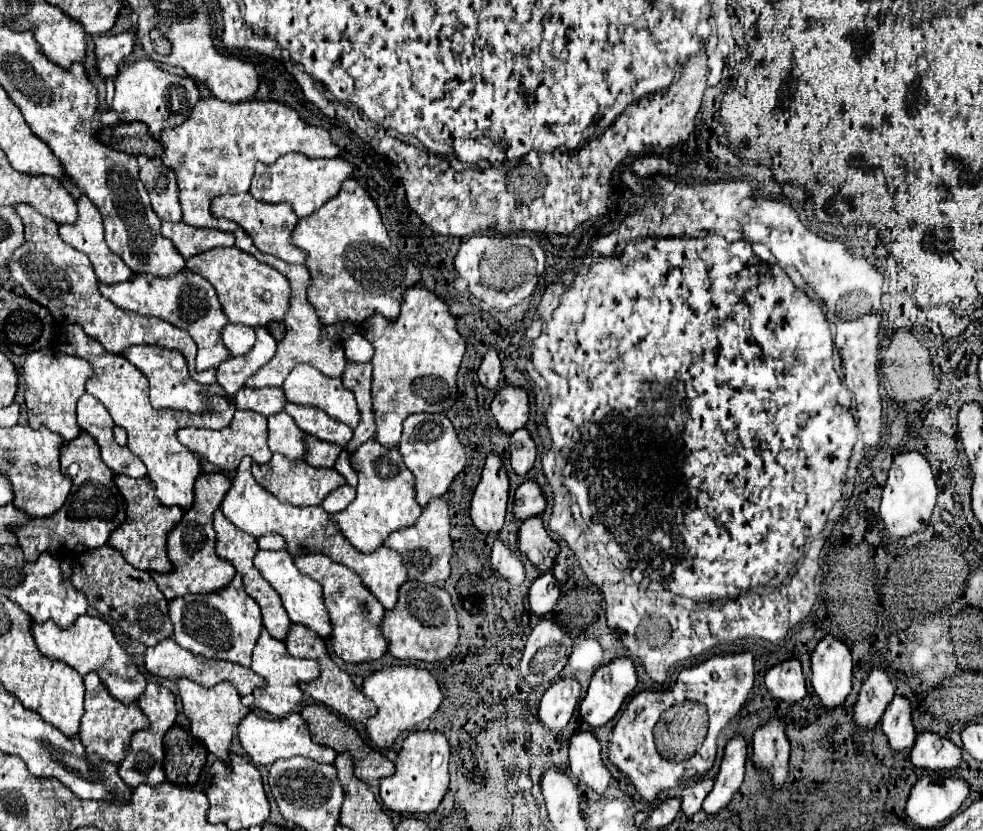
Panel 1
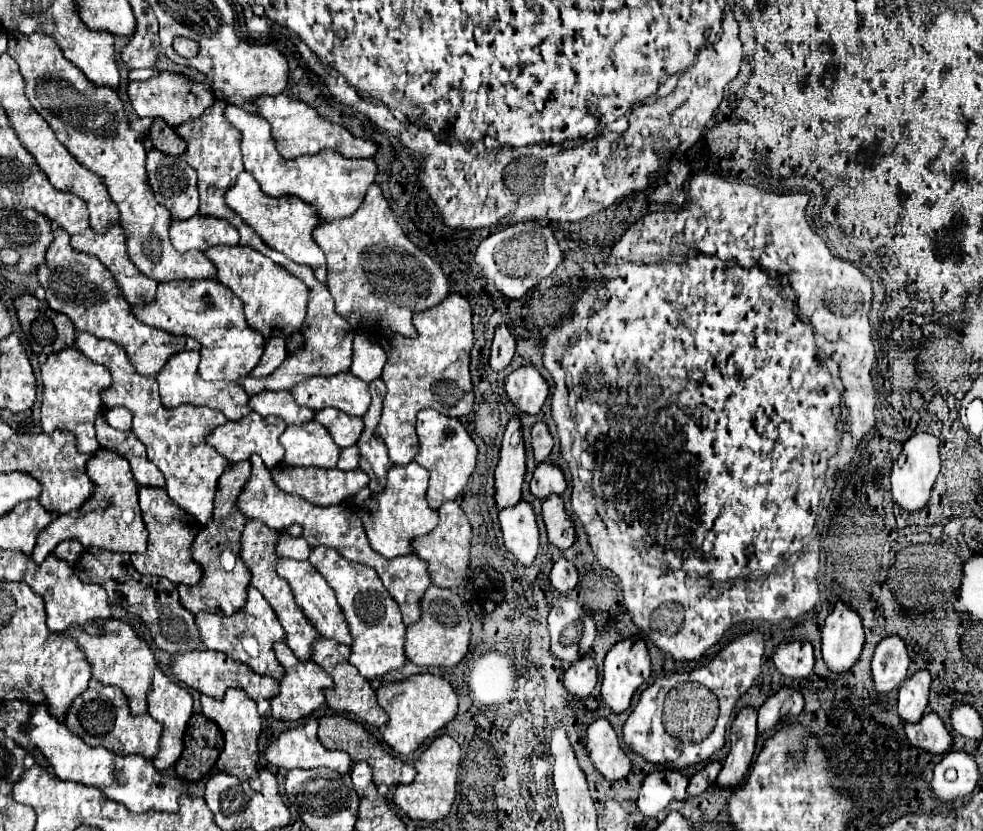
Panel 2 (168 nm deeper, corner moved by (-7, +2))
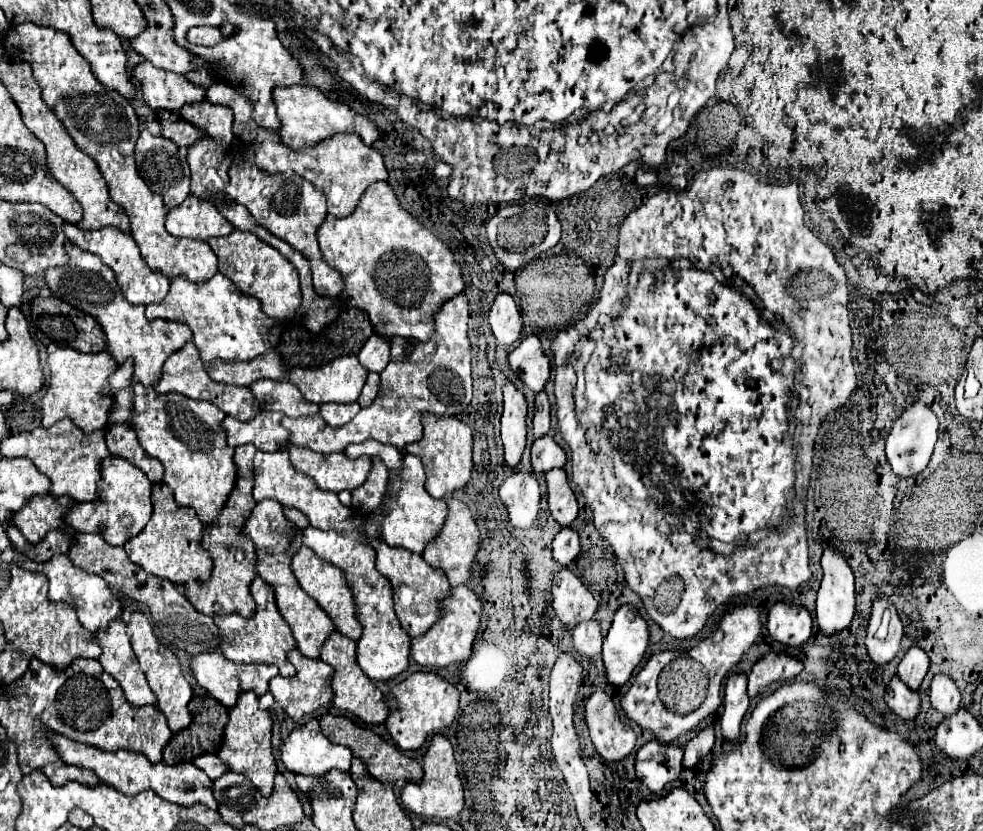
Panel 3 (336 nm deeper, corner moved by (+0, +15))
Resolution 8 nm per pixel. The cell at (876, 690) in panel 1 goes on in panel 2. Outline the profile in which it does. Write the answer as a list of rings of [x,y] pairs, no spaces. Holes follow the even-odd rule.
[[[886,636],[876,646],[872,658],[872,676],[878,692],[894,690],[904,678],[908,670],[910,658],[906,652],[906,644],[900,636]]]

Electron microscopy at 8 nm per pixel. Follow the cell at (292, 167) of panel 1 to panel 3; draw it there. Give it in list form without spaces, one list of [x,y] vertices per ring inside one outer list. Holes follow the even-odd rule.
[[[215,81],[207,89],[207,99],[215,105],[225,105],[225,107],[233,109],[233,113],[235,113],[233,135],[235,135],[237,143],[255,149],[255,163],[261,171],[265,171],[265,173],[295,171],[305,181],[313,183],[319,191],[325,193],[327,213],[333,217],[347,217],[357,207],[361,193],[373,181],[387,179],[387,169],[385,169],[381,153],[375,151],[373,147],[367,147],[357,135],[333,135],[313,147],[303,147],[299,151],[285,149],[285,145],[279,143],[279,135],[273,129],[265,129],[255,123],[251,101],[247,97],[243,97],[235,87],[227,85],[225,81]]]

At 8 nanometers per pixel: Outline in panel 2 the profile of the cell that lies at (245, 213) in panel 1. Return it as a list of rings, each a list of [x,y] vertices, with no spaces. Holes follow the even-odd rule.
[[[246,172],[236,178],[234,186],[226,192],[224,200],[248,226],[252,226],[258,232],[258,236],[270,248],[286,254],[290,260],[294,260],[298,264],[310,266],[314,270],[318,282],[326,286],[324,252],[318,248],[318,244],[312,238],[312,230],[320,224],[320,216],[316,214],[316,210],[312,210],[312,206],[308,206],[306,202],[300,202],[300,198],[296,198],[296,196],[284,196],[284,198],[266,196],[260,190],[260,184],[256,182],[256,178],[252,178],[252,174],[246,174]]]

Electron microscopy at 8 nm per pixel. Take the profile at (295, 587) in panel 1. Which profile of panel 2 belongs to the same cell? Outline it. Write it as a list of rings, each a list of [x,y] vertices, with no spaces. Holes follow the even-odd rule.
[[[280,558],[276,572],[278,572],[280,578],[288,580],[288,584],[290,584],[290,588],[294,592],[296,604],[304,610],[304,614],[310,618],[310,622],[318,628],[318,632],[324,638],[330,638],[330,640],[336,640],[340,644],[352,646],[352,636],[350,636],[350,630],[348,630],[348,624],[346,624],[346,618],[344,618],[344,612],[336,602],[334,590],[328,586],[328,582],[322,578],[322,574],[308,560],[298,562],[298,560]]]

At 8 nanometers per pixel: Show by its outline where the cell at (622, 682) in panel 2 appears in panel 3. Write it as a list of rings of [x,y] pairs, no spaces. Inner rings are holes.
[[[623,605],[619,607],[619,611],[613,617],[611,629],[607,633],[607,637],[603,639],[603,663],[605,663],[605,673],[607,673],[607,681],[615,687],[625,685],[631,679],[633,669],[641,663],[641,659],[645,657],[645,649],[647,649],[647,641],[649,641],[649,631],[647,631],[647,623],[645,619],[637,613],[637,609],[633,605]]]

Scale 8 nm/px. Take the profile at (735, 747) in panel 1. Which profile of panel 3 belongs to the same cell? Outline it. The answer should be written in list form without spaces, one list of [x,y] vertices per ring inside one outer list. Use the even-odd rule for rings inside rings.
[[[731,675],[725,685],[725,707],[721,715],[721,733],[725,741],[737,741],[741,737],[741,723],[747,709],[747,675]]]

